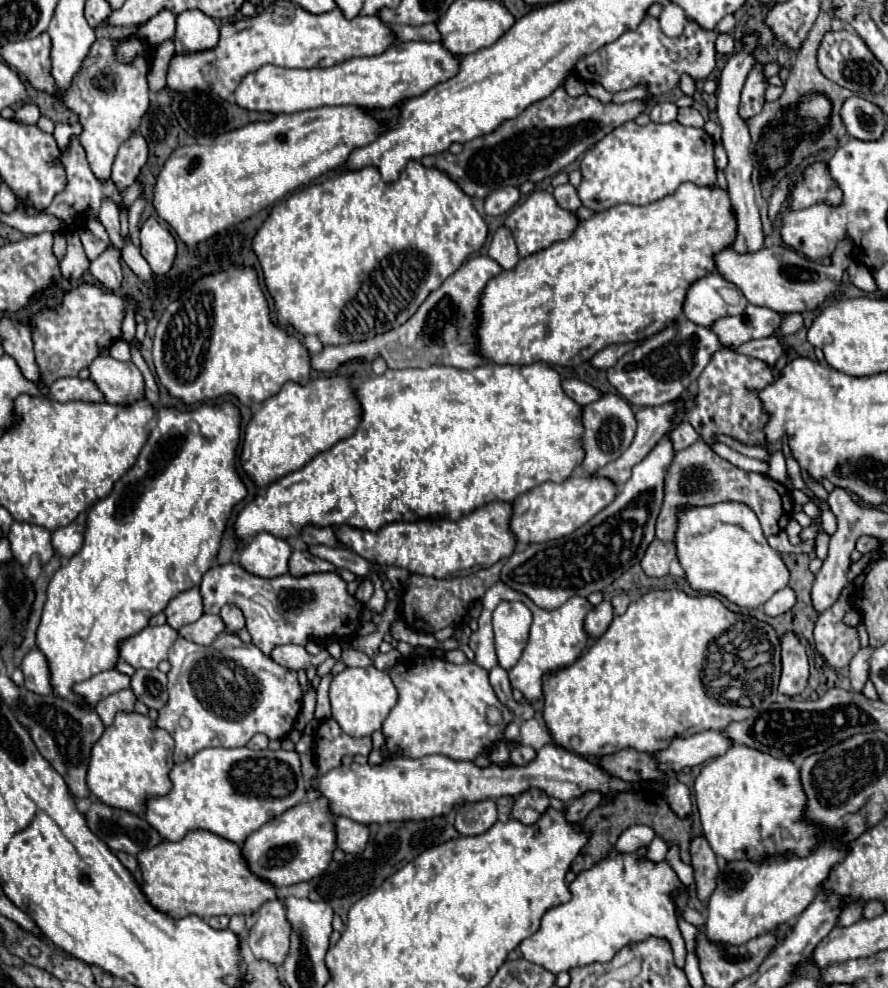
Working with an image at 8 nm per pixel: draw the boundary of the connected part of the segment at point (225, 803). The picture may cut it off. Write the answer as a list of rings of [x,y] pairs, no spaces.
[[[208,747],[198,751],[192,759],[178,763],[170,769],[172,789],[162,797],[146,799],[146,821],[168,841],[180,841],[188,831],[206,829],[218,837],[224,837],[236,845],[260,829],[270,817],[284,813],[286,809],[298,805],[306,797],[306,783],[300,771],[300,759],[296,751],[252,751],[248,747],[224,749],[224,747]]]

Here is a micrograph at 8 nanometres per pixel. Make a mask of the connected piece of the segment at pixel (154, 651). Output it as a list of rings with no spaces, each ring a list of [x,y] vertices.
[[[170,625],[144,627],[136,635],[120,643],[120,659],[134,669],[156,669],[160,661],[168,659],[168,649],[178,639],[178,631]]]

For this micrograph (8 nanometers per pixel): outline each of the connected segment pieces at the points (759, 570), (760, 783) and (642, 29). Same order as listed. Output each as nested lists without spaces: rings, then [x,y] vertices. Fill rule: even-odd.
[[[738,501],[704,507],[684,505],[676,511],[676,519],[676,557],[692,589],[722,593],[740,607],[756,609],[788,585],[788,569],[780,555],[768,545],[756,513],[748,505]]]
[[[732,745],[724,755],[714,757],[702,767],[694,789],[704,837],[712,851],[726,861],[762,861],[770,855],[804,857],[822,839],[818,827],[812,827],[804,819],[806,795],[792,761]],[[780,829],[786,829],[788,837],[782,837]]]
[[[646,15],[636,31],[626,31],[610,45],[604,45],[596,53],[584,57],[576,67],[576,75],[582,81],[602,83],[604,89],[610,93],[626,91],[630,87],[646,83],[648,93],[652,97],[658,97],[658,95],[674,89],[678,85],[682,73],[688,73],[696,81],[706,79],[712,73],[712,69],[716,67],[716,61],[714,61],[716,37],[718,37],[716,31],[700,29],[694,21],[688,21],[682,37],[670,39],[660,31],[658,21],[650,15]]]

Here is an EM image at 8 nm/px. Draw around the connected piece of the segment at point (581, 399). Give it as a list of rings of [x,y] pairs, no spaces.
[[[566,379],[564,383],[564,391],[566,391],[566,395],[568,397],[572,397],[578,405],[588,405],[588,403],[594,403],[596,399],[600,399],[602,397],[602,393],[596,389],[596,387],[592,387],[592,385],[588,385],[588,383],[584,383],[584,381],[578,381],[578,379]]]

